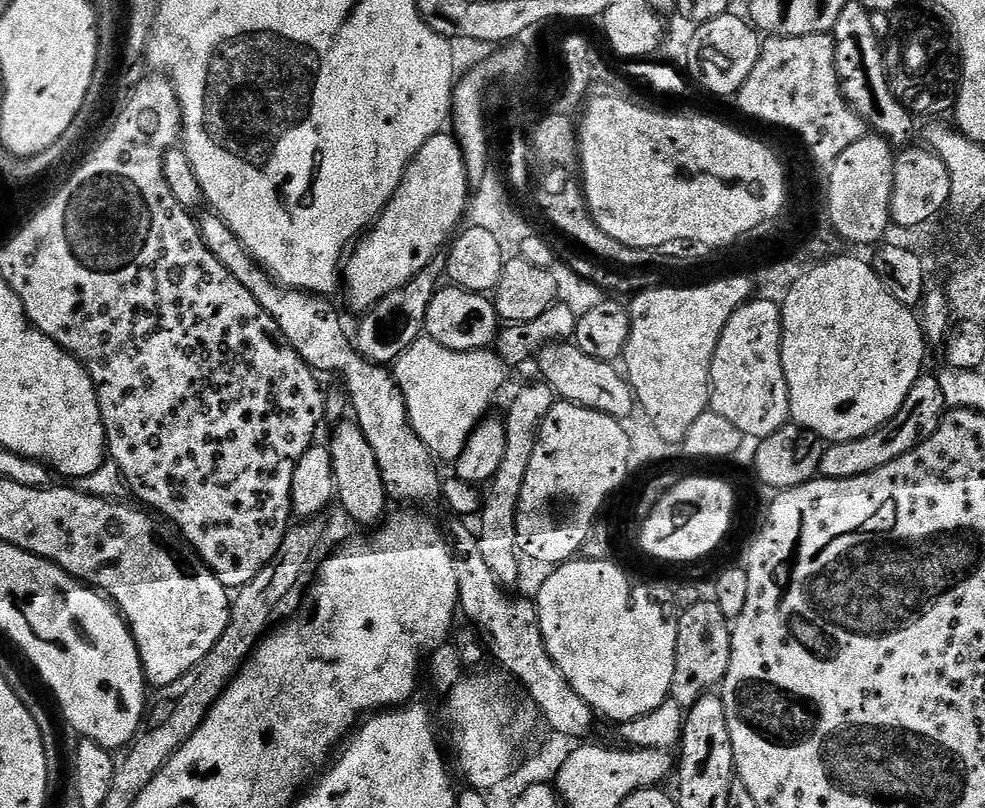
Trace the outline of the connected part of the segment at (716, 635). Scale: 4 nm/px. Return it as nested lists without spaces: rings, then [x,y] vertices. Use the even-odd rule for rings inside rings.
[[[703,598],[696,606],[680,612],[678,642],[674,658],[674,678],[670,698],[686,710],[698,698],[709,695],[724,683],[732,653],[732,624],[712,598]]]

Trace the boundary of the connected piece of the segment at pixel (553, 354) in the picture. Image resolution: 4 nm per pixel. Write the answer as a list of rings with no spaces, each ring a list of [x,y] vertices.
[[[575,342],[547,344],[538,353],[538,360],[544,363],[540,368],[539,379],[547,384],[561,401],[581,404],[584,408],[592,408],[621,422],[627,421],[626,418],[632,411],[637,411],[636,396],[625,373],[615,363],[590,358],[590,354],[582,354]]]

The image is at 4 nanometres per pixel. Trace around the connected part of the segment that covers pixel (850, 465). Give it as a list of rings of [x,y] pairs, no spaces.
[[[921,374],[910,386],[910,394],[906,394],[906,402],[880,428],[876,428],[868,436],[854,438],[837,444],[829,443],[822,454],[819,475],[826,480],[845,480],[858,478],[862,474],[870,474],[890,462],[894,458],[902,458],[910,450],[914,450],[928,436],[933,436],[940,428],[940,421],[948,408],[946,398],[942,394],[942,386],[935,375]]]

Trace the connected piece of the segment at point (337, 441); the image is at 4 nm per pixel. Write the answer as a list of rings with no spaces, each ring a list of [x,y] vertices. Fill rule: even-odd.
[[[351,419],[344,420],[332,432],[332,441],[326,447],[332,455],[334,466],[334,482],[336,483],[335,499],[340,500],[344,512],[356,524],[372,524],[376,526],[385,519],[384,507],[390,504],[388,491],[382,486],[382,474],[378,470],[378,458],[374,458],[374,450],[370,450],[370,442],[366,442],[366,434]]]

